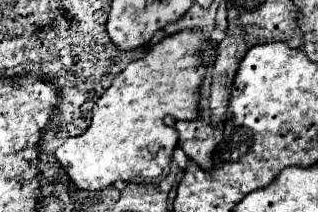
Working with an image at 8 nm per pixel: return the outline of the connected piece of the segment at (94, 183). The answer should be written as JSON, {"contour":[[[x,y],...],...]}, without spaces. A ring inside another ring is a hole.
{"contour":[[[180,31],[164,37],[150,47],[146,57],[114,77],[112,85],[94,101],[90,127],[82,135],[68,137],[56,149],[56,159],[78,189],[102,191],[116,181],[150,185],[168,171],[178,133],[164,123],[164,117],[192,119],[198,115],[208,47],[210,41],[202,39],[198,31]]]}

